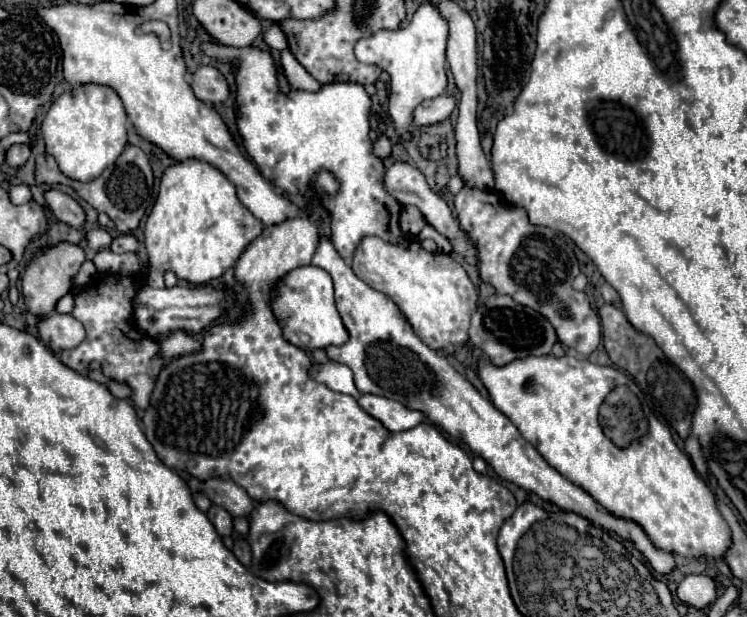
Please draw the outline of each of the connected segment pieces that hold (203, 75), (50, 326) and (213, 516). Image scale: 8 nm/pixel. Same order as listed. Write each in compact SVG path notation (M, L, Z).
M209 65L199 67L193 73L191 79L191 87L197 99L201 99L203 103L223 103L229 97L229 85L225 81L225 77Z
M51 313L41 317L37 321L37 331L41 341L55 353L61 349L77 347L85 339L83 323L79 323L73 315L63 313Z
M211 505L211 509L207 511L207 517L209 521L215 525L217 533L223 537L223 535L229 535L233 531L233 523L231 523L231 515L223 509L223 507L217 507L217 505Z

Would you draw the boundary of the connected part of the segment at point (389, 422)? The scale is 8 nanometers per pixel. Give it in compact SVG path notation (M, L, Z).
M365 393L359 397L357 403L359 403L359 407L363 407L369 415L379 419L393 433L407 431L423 421L423 415L419 415L419 411L407 411L407 407L403 407L401 403L395 403L381 395Z

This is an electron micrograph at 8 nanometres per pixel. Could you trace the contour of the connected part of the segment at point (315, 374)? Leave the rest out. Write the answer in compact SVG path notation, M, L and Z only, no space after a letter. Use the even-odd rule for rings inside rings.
M329 361L329 363L313 363L311 371L309 371L311 379L327 385L329 389L333 391L339 391L339 393L345 393L345 395L353 395L355 399L361 395L357 391L357 387L353 385L353 373L347 365L343 363L335 363L335 361Z

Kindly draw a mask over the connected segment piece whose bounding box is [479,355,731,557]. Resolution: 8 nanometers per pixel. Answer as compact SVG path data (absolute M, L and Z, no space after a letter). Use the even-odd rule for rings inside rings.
M529 355L525 359L515 359L507 365L493 365L491 361L479 359L479 377L493 405L507 415L521 435L545 457L545 461L555 467L561 475L565 475L575 485L583 487L591 497L605 507L609 513L625 519L633 519L639 523L649 539L663 551L671 551L675 555L687 557L723 557L727 547L731 545L731 531L727 521L721 517L715 497L709 487L697 477L691 459L685 451L681 451L673 440L670 428L660 421L650 405L643 406L649 422L647 435L633 441L627 449L619 449L601 429L599 425L599 407L607 393L627 381L627 377L615 367L603 367L591 363L587 359L577 359L573 355Z

